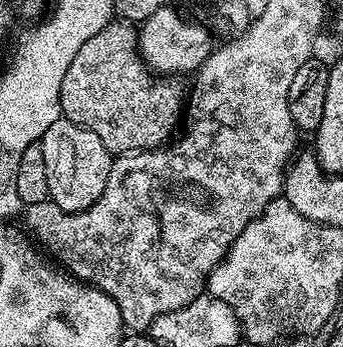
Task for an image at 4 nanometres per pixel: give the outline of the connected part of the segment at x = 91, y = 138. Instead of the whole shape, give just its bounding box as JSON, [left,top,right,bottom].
[40,118,112,212]

